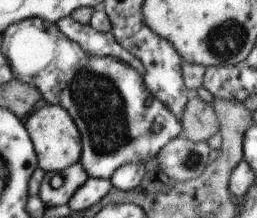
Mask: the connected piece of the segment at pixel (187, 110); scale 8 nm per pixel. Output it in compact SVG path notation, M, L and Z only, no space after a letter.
M191 94L179 120L182 125L180 135L189 141L206 142L209 137L218 133L218 124L212 105L201 101L194 94Z

